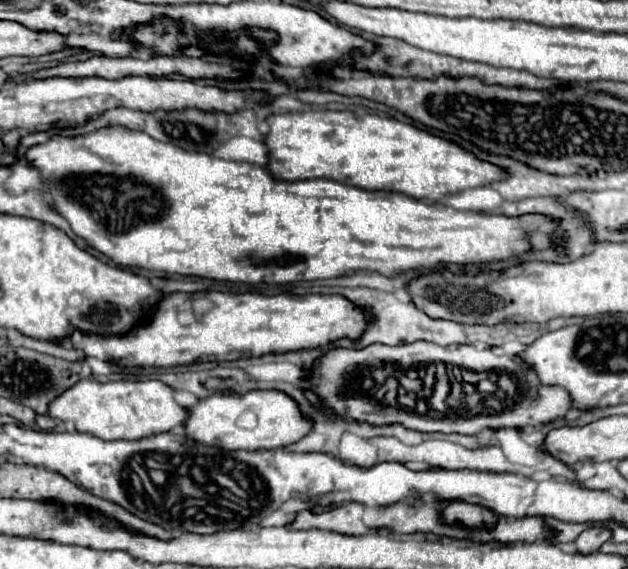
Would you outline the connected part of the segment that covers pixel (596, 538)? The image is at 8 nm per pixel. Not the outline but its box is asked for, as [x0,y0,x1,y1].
[576,525,612,553]

